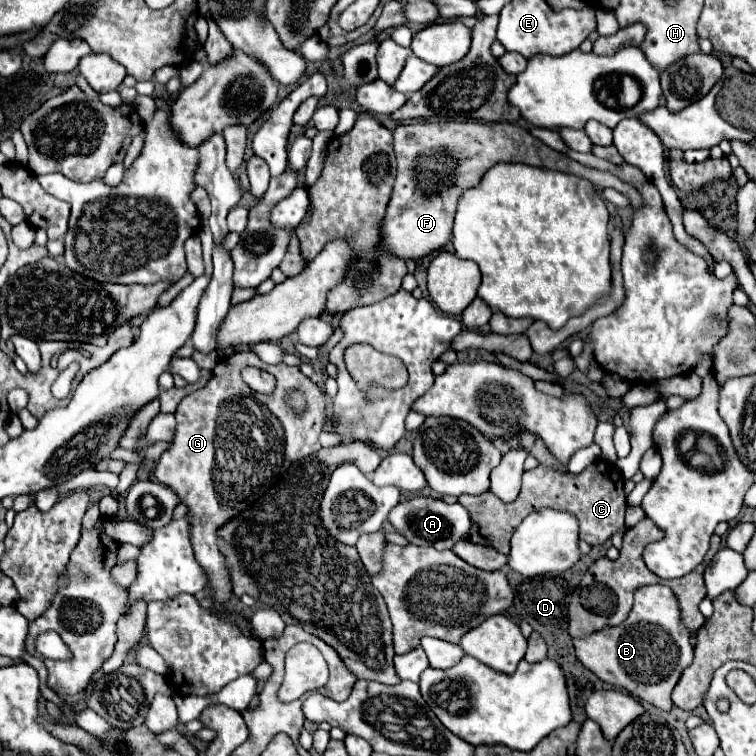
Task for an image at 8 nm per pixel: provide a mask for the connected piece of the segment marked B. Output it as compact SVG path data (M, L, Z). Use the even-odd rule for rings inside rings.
M648 584L634 592L634 608L626 622L574 640L578 660L600 680L628 690L632 696L664 710L672 710L672 690L686 666L692 664L694 648L690 634L680 622L678 598L668 586Z

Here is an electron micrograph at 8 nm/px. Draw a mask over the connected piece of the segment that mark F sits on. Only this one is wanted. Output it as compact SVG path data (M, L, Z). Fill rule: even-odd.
M422 122L400 124L394 130L394 152L398 158L398 176L394 182L388 214L382 228L382 246L400 258L422 258L432 250L442 248L452 238L452 224L458 200L464 190L480 184L488 168L498 162L526 162L586 178L600 188L616 188L637 210L642 206L642 196L636 188L620 182L614 174L590 170L580 166L562 152L552 150L540 138L532 136L526 128L510 122Z

